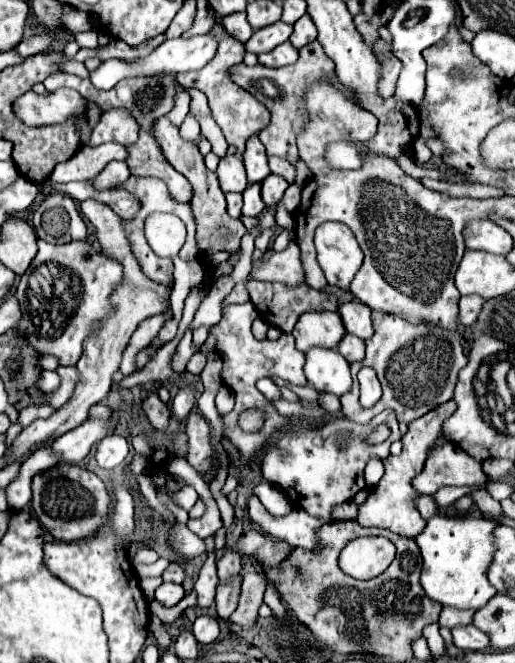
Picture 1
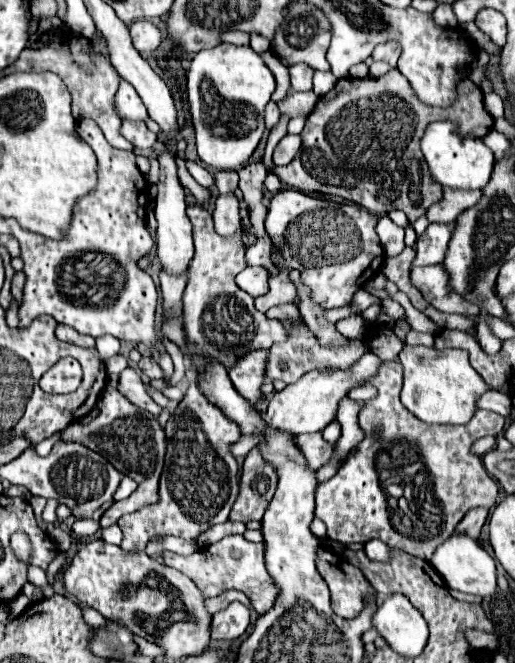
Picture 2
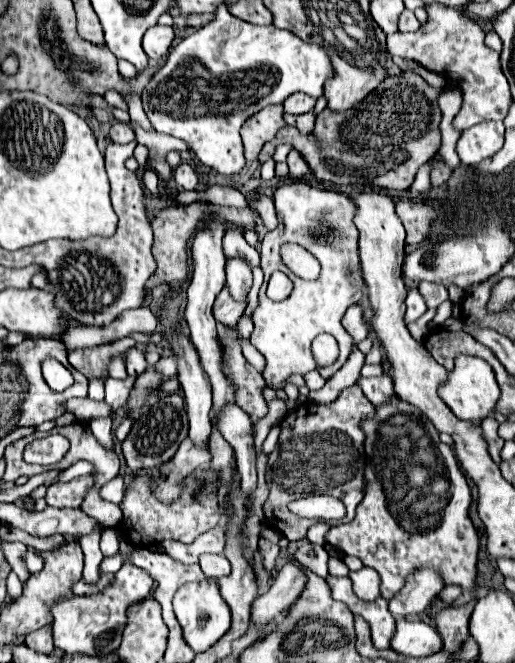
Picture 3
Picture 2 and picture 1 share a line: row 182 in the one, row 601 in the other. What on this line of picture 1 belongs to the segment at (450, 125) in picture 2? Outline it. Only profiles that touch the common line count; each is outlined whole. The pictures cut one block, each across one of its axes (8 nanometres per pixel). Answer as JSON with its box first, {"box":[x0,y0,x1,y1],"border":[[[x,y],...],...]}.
{"box":[414,514,496,610],"border":[[[474,514],[466,516],[440,516],[428,520],[426,528],[414,538],[422,554],[422,576],[420,584],[424,592],[440,602],[442,606],[454,608],[472,608],[480,610],[494,594],[496,588],[488,582],[486,572],[492,562],[494,552],[494,532],[496,522],[486,518],[476,518]]]}

